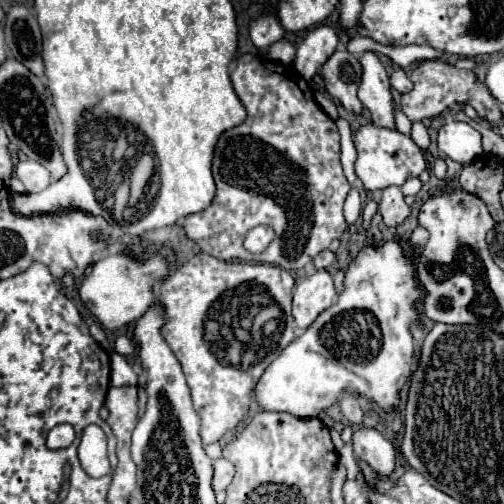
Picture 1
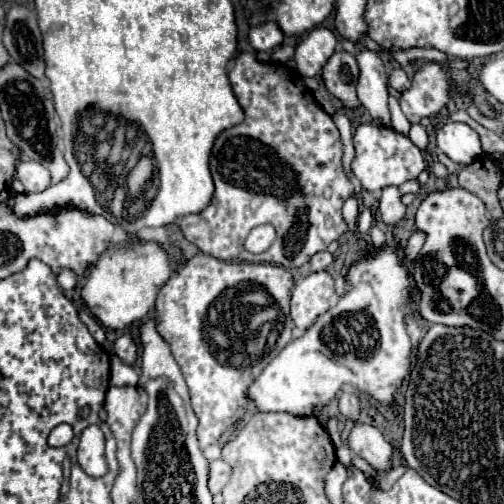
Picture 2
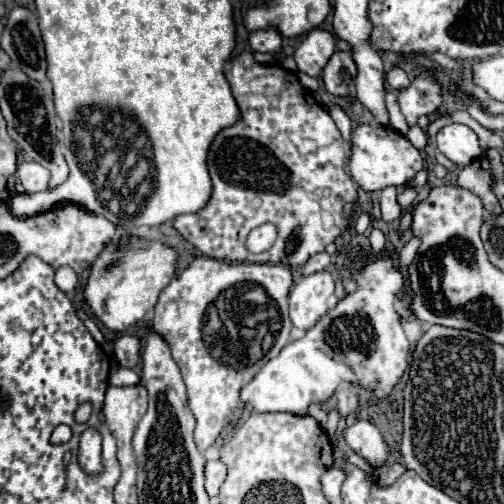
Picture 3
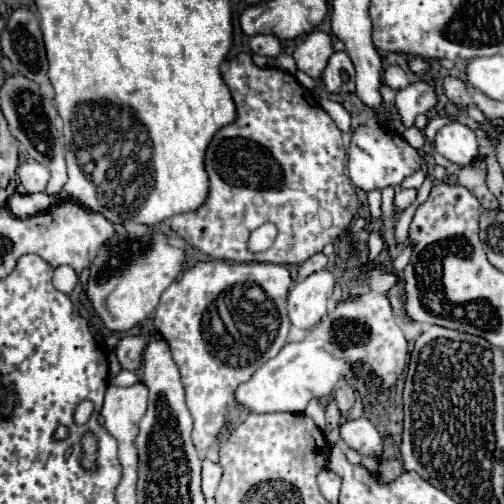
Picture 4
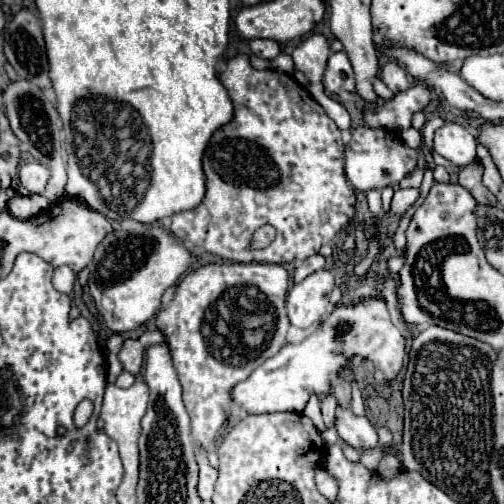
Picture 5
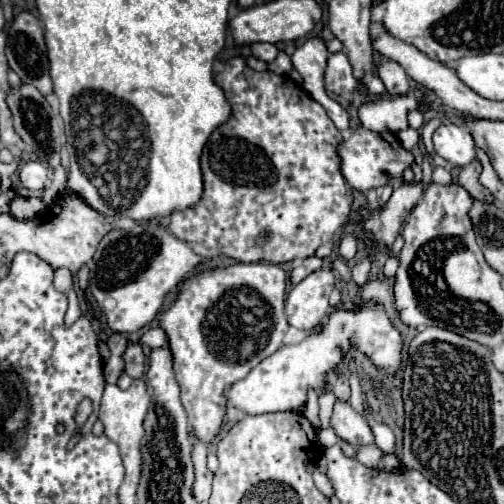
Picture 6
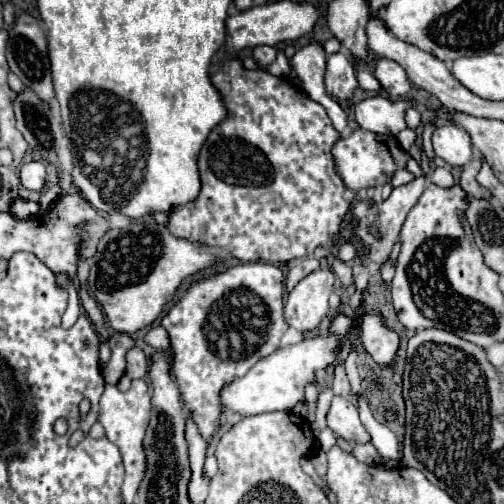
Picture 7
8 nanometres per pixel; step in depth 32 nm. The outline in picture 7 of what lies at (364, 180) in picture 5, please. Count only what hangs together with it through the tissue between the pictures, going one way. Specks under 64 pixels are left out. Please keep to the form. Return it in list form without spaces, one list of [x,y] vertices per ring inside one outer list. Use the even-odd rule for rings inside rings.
[[[354,130],[348,138],[342,138],[334,144],[332,148],[334,160],[336,160],[336,170],[340,174],[340,178],[344,180],[344,184],[352,190],[366,190],[372,186],[382,186],[388,182],[388,178],[394,176],[394,172],[404,170],[410,154],[404,152],[400,146],[396,146],[392,140],[382,140],[378,134],[368,132],[368,130]]]

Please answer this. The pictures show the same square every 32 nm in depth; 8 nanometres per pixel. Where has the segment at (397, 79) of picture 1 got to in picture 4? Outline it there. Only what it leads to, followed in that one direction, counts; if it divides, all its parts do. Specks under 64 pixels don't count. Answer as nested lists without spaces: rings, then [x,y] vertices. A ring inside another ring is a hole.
[[[388,66],[388,68],[384,70],[384,84],[398,92],[398,90],[406,88],[406,86],[410,84],[410,80],[408,80],[406,72],[404,72],[400,66]]]

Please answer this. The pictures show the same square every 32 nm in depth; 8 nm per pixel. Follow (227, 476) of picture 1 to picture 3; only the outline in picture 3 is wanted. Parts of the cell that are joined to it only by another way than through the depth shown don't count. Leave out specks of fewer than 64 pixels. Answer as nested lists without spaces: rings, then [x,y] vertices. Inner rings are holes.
[[[220,460],[206,462],[206,492],[210,496],[218,494],[220,484],[224,484],[226,472],[228,472],[228,468],[224,468],[224,462],[220,462]]]

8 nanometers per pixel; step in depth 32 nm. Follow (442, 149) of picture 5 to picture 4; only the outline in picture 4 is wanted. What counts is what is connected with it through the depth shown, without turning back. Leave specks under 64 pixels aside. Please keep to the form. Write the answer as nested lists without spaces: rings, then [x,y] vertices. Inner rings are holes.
[[[450,122],[436,134],[436,150],[450,162],[468,166],[472,160],[478,158],[478,140],[468,126]]]

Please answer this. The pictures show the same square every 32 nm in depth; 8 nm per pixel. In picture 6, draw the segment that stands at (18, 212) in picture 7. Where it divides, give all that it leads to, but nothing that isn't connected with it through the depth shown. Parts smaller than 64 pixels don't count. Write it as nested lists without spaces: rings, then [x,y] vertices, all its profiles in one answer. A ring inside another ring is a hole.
[[[16,196],[10,202],[10,214],[16,216],[16,218],[20,218],[20,220],[32,218],[38,212],[42,212],[44,208],[46,208],[46,204],[44,204],[42,198],[22,198],[22,196]]]

